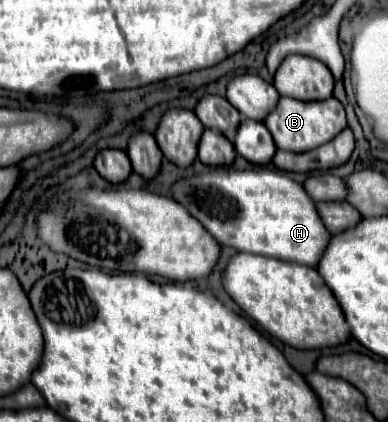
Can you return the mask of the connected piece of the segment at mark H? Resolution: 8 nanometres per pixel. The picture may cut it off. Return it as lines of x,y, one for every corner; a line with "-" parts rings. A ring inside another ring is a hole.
216,167
216,175
214,171
200,173
188,179
188,183
172,183
170,191
174,201
196,217
218,243
236,251
262,253
282,261
316,267
330,237
304,187
266,167
252,167
246,171

